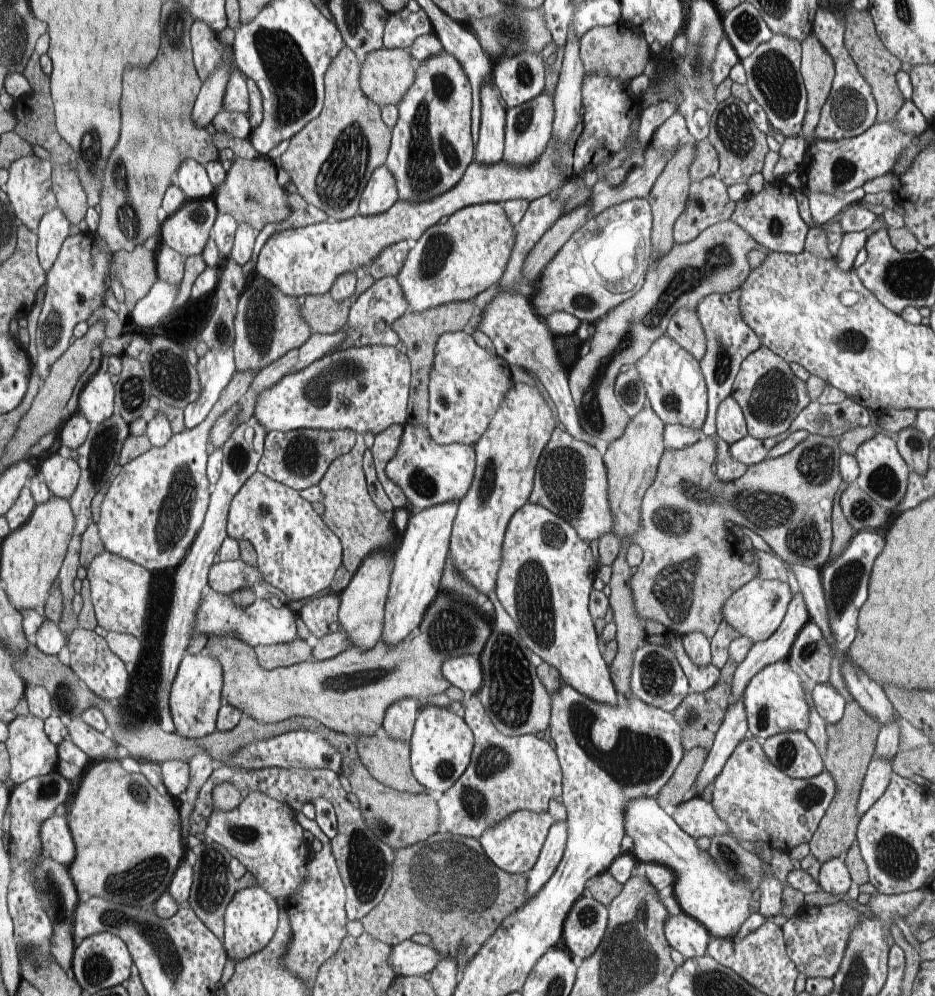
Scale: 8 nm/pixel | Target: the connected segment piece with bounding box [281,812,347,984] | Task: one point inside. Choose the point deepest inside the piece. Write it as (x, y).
(317, 915)

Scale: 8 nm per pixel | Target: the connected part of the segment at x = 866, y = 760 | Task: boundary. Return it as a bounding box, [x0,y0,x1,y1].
[808,701,881,863]

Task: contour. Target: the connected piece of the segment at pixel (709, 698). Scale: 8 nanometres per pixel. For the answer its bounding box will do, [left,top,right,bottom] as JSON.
[672,659,737,752]

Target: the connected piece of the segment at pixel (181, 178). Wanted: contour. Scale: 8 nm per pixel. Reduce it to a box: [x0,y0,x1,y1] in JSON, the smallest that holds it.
[176,160,216,200]

